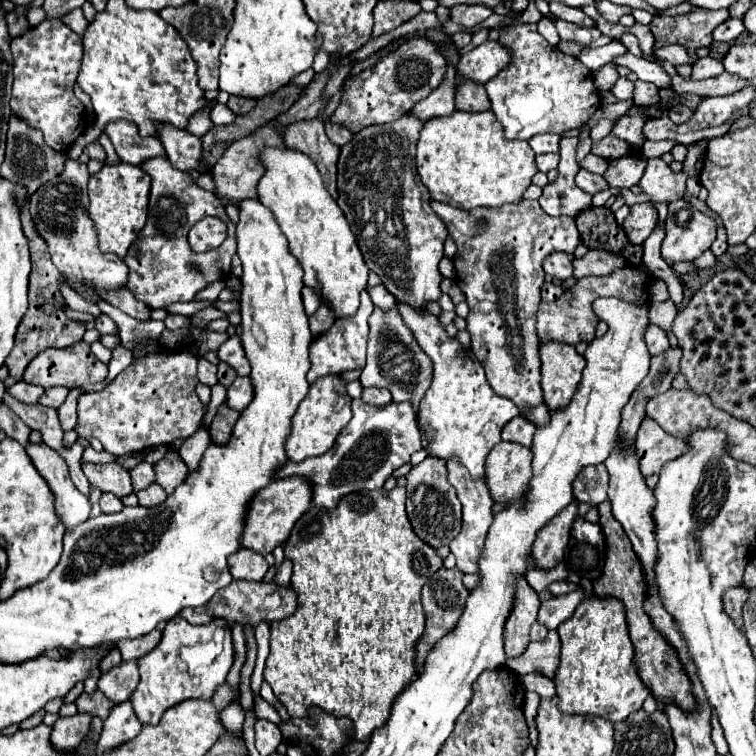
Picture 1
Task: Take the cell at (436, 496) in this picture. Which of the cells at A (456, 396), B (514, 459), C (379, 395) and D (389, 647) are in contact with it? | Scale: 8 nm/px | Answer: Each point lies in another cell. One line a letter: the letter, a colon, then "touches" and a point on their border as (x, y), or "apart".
A: touches (437, 456)
B: apart
C: apart
D: touches (411, 524)

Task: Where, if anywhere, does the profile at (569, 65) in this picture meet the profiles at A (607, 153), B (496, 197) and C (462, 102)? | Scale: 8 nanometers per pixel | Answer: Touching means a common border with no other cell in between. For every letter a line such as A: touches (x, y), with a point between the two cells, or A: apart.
A: apart
B: touches (503, 129)
C: touches (487, 97)

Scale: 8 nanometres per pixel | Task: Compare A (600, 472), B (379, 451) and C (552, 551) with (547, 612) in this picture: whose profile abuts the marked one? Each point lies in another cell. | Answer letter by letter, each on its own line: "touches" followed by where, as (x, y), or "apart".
A: apart
B: apart
C: apart

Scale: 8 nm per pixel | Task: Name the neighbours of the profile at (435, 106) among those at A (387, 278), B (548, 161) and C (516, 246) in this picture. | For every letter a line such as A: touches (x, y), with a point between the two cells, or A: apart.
A: touches (417, 116)
B: apart
C: apart

